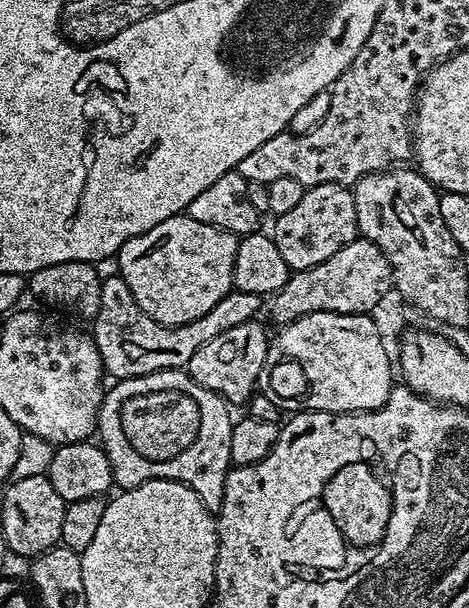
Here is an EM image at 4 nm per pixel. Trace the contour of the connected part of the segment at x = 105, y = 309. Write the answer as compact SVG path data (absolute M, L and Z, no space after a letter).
M119 276L103 279L101 284L101 299L98 312L91 323L90 333L96 341L96 347L100 353L100 359L105 371L113 374L113 379L137 378L153 374L159 370L178 370L187 367L190 356L202 348L214 336L222 336L222 332L235 328L237 324L246 324L257 317L260 310L261 295L247 294L241 290L227 294L206 316L198 320L190 320L190 324L181 326L167 326L158 324L134 300L126 280Z

